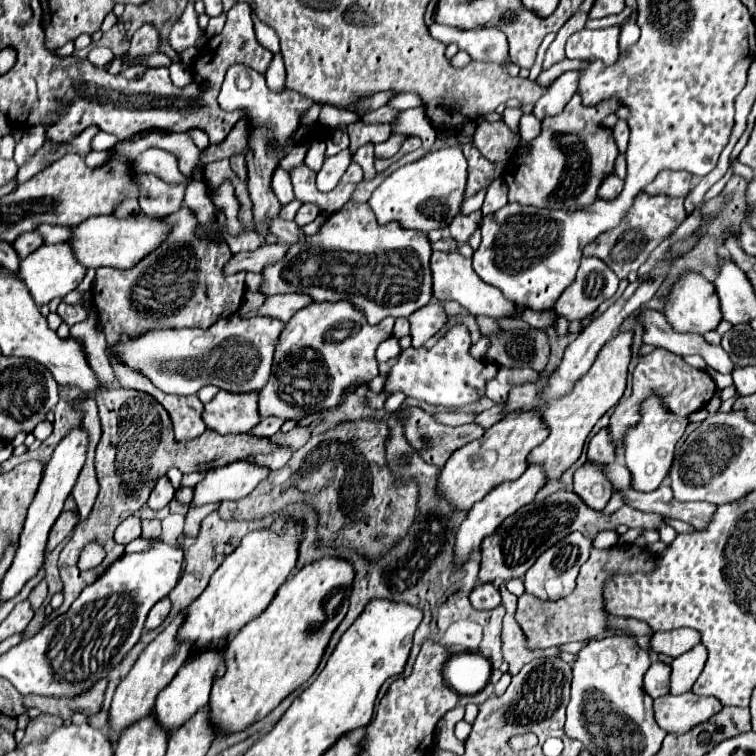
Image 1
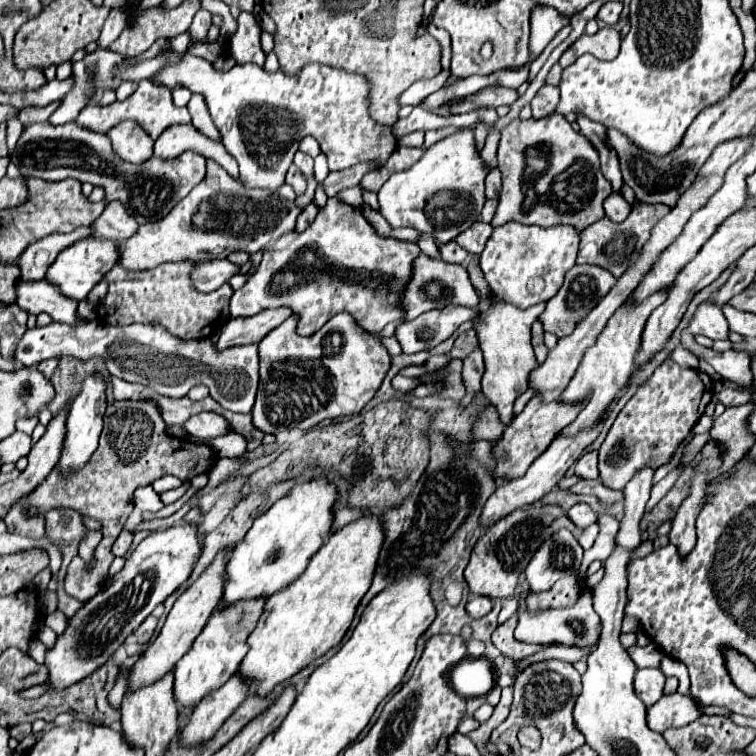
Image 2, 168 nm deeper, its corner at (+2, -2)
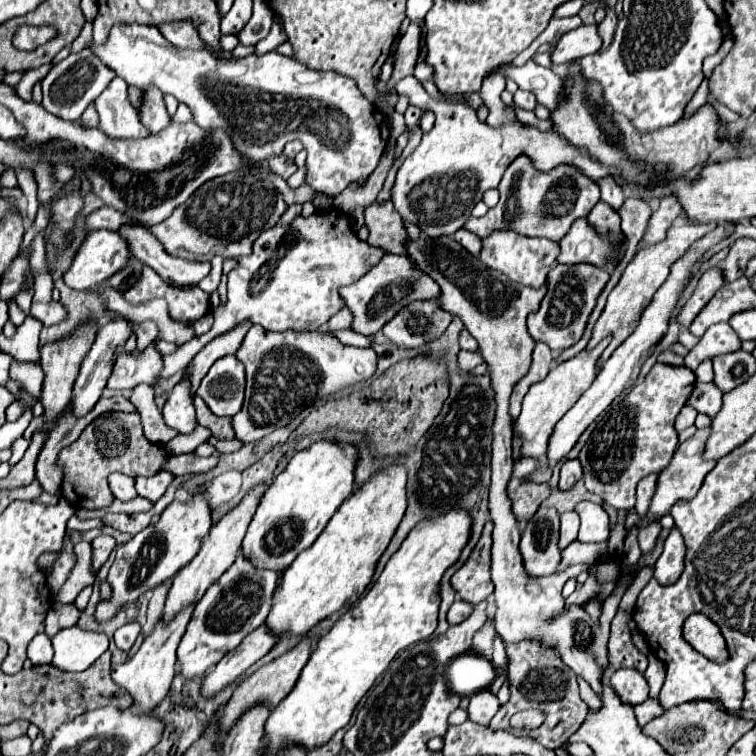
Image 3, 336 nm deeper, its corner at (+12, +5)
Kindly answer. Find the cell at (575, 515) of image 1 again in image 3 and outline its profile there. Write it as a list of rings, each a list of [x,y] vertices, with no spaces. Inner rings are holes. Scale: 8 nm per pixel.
[[[492,522],[484,526],[482,538],[472,550],[464,568],[460,568],[452,576],[452,586],[458,592],[460,600],[468,604],[478,604],[492,594],[492,580],[490,580],[490,548],[492,548]]]

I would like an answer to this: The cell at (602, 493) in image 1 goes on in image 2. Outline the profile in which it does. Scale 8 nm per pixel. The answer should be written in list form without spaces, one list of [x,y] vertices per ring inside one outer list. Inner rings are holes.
[[[576,503],[570,511],[568,511],[568,517],[576,523],[578,529],[586,529],[588,525],[592,525],[598,515],[592,511],[592,507],[588,503]]]

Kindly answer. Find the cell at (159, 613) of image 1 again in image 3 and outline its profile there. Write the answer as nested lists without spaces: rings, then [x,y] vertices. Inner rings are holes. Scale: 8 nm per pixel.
[[[130,622],[130,624],[126,624],[126,626],[122,626],[122,628],[116,630],[114,642],[116,642],[116,646],[118,646],[120,650],[130,652],[130,648],[132,648],[132,644],[136,642],[136,636],[138,636],[138,634],[140,634],[140,624],[138,624],[138,622]]]

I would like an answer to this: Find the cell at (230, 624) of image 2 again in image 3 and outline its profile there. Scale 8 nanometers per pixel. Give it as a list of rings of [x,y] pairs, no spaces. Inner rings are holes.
[[[238,554],[236,562],[206,590],[194,608],[188,630],[178,646],[180,672],[186,678],[206,674],[210,666],[216,666],[232,648],[236,648],[252,630],[256,630],[270,612],[276,584],[276,572],[258,570],[248,560],[244,560],[244,554]]]

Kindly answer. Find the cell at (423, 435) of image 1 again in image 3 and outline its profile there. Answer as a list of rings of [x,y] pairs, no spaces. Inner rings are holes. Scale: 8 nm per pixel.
[[[518,478],[510,480],[507,490],[512,504],[514,504],[512,510],[520,522],[528,522],[536,514],[540,502],[550,494],[548,484],[524,482]]]

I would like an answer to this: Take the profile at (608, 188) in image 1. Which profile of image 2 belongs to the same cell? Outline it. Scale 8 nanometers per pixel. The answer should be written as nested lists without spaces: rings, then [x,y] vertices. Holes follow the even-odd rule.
[[[614,191],[614,193],[610,193],[610,197],[606,197],[604,209],[606,209],[606,217],[610,217],[616,223],[620,223],[630,213],[630,203],[622,197],[622,193]]]

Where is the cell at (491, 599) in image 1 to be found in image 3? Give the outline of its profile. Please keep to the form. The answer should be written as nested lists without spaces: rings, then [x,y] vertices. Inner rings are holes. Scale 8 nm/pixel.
[[[456,600],[456,602],[450,606],[450,610],[448,610],[448,622],[450,622],[450,626],[460,624],[464,618],[468,618],[470,612],[472,612],[472,608],[474,608],[472,604],[462,602],[462,600]]]

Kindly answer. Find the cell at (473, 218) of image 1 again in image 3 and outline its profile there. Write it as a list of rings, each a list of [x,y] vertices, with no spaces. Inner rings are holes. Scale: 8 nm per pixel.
[[[460,228],[456,234],[456,242],[460,242],[470,254],[474,254],[474,256],[478,256],[480,254],[480,248],[482,248],[482,240],[474,234],[472,236],[472,232],[468,234],[468,230],[464,230],[464,228]]]

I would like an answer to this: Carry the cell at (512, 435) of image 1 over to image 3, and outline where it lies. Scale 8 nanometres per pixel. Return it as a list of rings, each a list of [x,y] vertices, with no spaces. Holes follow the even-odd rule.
[[[606,336],[596,348],[582,350],[572,360],[566,360],[566,362],[554,366],[540,384],[534,384],[528,390],[528,394],[524,396],[524,402],[522,402],[522,412],[514,424],[514,432],[522,438],[524,456],[540,458],[546,454],[548,436],[552,434],[552,428],[556,426],[560,416],[564,416],[564,412],[568,412],[568,408],[572,408],[572,404],[576,404],[576,400],[582,396],[582,392],[586,392],[590,388],[590,384],[596,380],[596,376],[600,372],[598,358],[604,352],[604,348],[610,344],[610,338],[612,336]]]

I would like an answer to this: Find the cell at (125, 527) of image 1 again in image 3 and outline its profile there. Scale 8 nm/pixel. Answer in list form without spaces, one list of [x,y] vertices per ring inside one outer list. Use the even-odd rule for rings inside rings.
[[[98,536],[92,540],[92,572],[98,574],[104,562],[110,558],[112,550],[116,546],[116,540],[112,536]]]

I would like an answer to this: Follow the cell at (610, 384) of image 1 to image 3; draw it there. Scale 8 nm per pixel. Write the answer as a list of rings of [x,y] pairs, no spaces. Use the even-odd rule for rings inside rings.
[[[684,216],[676,218],[672,228],[668,228],[668,236],[660,242],[660,244],[652,244],[648,248],[642,248],[634,260],[626,266],[620,282],[614,286],[614,290],[610,292],[608,296],[608,302],[606,302],[606,308],[602,312],[602,316],[598,318],[594,330],[592,330],[592,340],[588,344],[588,348],[594,348],[602,338],[606,338],[608,334],[614,334],[612,342],[608,344],[608,348],[604,350],[602,358],[600,358],[600,364],[604,364],[612,352],[636,330],[636,324],[640,322],[640,316],[644,312],[644,308],[652,302],[652,296],[656,294],[656,290],[666,282],[668,274],[670,274],[670,268],[674,264],[674,260],[680,260],[680,256],[684,256],[684,252],[696,242],[700,240],[702,236],[706,236],[712,228],[716,228],[716,224],[692,224],[688,220],[684,220]]]

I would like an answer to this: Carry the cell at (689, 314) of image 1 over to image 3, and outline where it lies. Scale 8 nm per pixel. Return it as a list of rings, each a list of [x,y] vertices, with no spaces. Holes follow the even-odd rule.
[[[718,322],[712,324],[706,334],[703,335],[701,343],[698,343],[687,355],[686,366],[690,370],[696,370],[700,362],[712,360],[714,356],[728,354],[728,352],[738,352],[740,350],[740,340],[730,328],[728,322]]]

